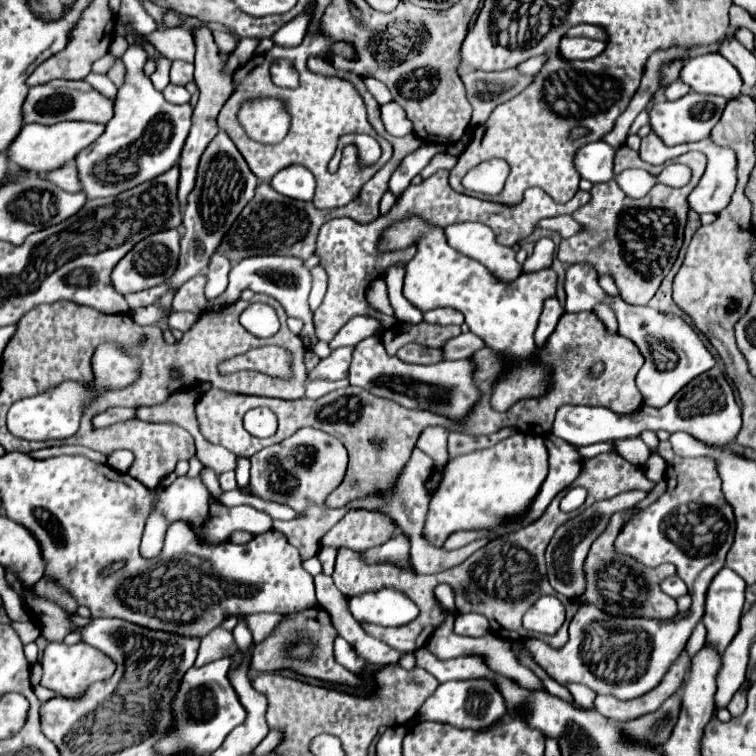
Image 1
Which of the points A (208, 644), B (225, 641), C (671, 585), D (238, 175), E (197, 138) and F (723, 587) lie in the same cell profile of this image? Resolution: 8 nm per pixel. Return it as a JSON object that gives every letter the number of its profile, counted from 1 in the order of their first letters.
{"A":1,"B":1,"C":2,"D":3,"E":4,"F":5}

